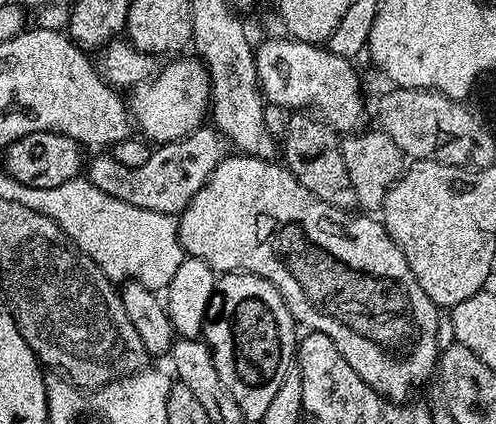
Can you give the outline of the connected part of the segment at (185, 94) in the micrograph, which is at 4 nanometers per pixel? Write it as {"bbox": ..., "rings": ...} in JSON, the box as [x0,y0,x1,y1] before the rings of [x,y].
{"bbox":[129,56,211,144],"rings":[[[179,56],[130,91],[129,115],[138,133],[155,144],[172,142],[204,125],[211,105],[211,77],[198,57]]]}

